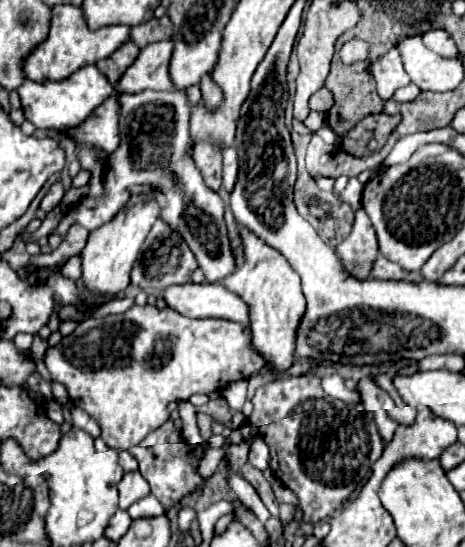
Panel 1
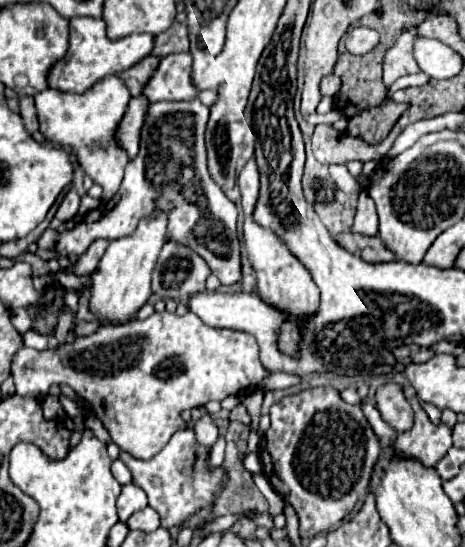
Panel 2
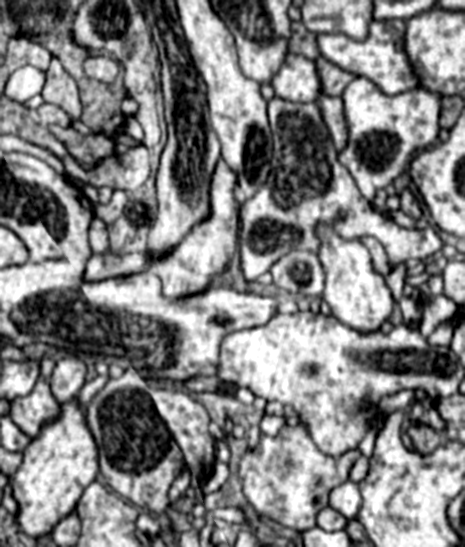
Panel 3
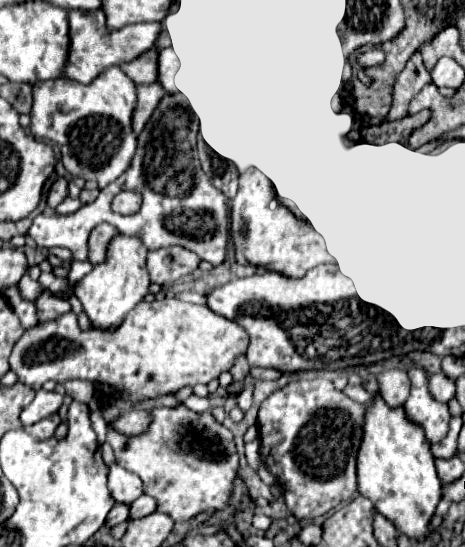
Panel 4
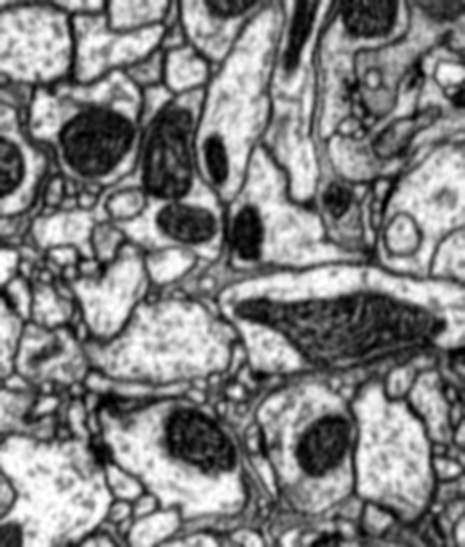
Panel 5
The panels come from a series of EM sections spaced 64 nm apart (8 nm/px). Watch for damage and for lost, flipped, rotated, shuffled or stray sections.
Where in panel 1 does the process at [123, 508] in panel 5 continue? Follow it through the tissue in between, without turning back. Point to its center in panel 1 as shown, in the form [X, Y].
[119, 527]

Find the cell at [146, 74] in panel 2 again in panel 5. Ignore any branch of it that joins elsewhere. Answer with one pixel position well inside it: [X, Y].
[150, 72]

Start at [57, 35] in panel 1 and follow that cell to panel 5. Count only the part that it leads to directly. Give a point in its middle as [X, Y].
[98, 50]

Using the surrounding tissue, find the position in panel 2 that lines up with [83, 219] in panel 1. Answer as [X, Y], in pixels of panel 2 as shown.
[99, 229]

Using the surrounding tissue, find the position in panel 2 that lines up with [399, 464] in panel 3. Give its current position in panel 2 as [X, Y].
[77, 464]

